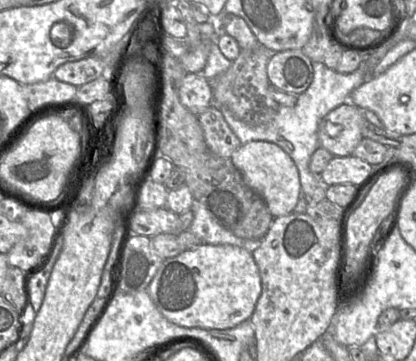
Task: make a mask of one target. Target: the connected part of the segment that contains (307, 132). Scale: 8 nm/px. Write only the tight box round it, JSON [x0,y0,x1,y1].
[220,59,365,193]

